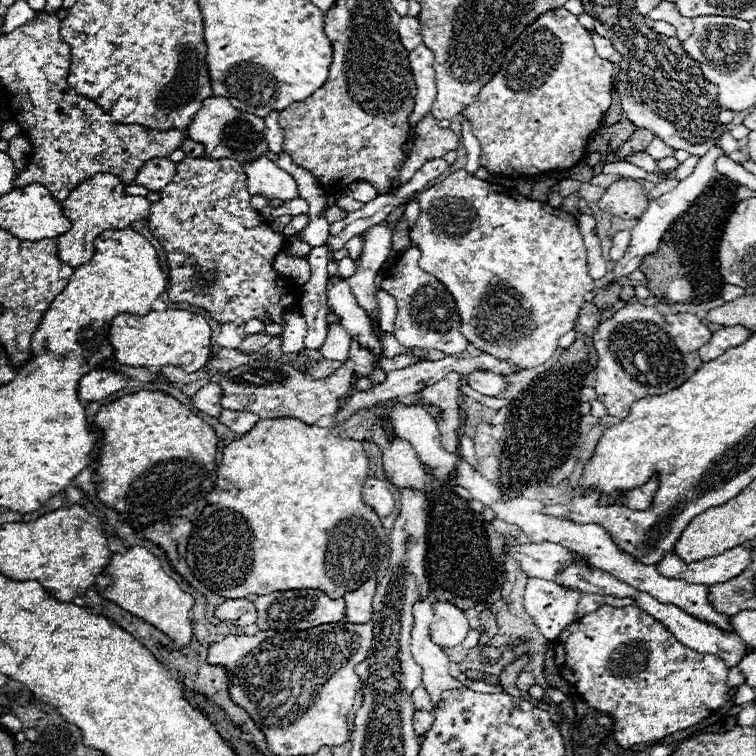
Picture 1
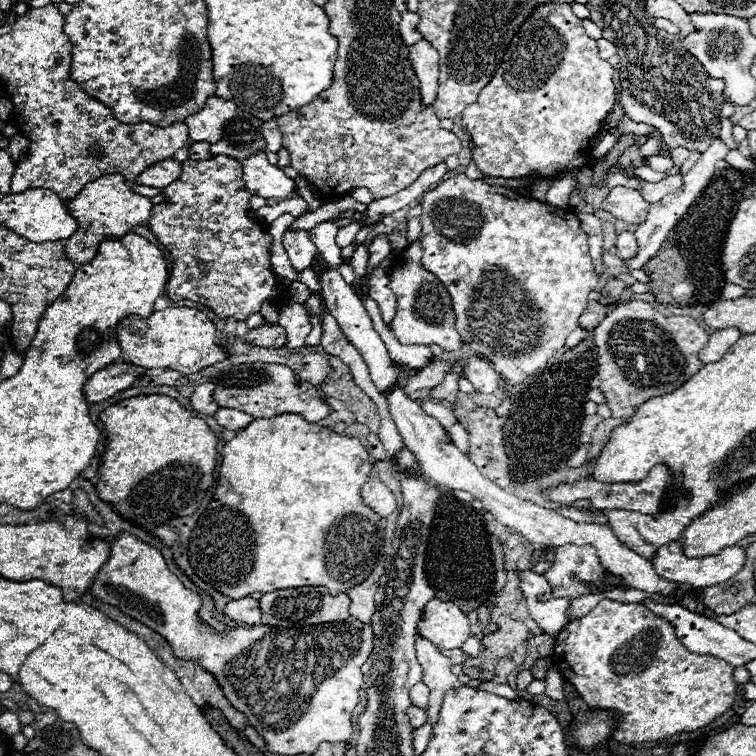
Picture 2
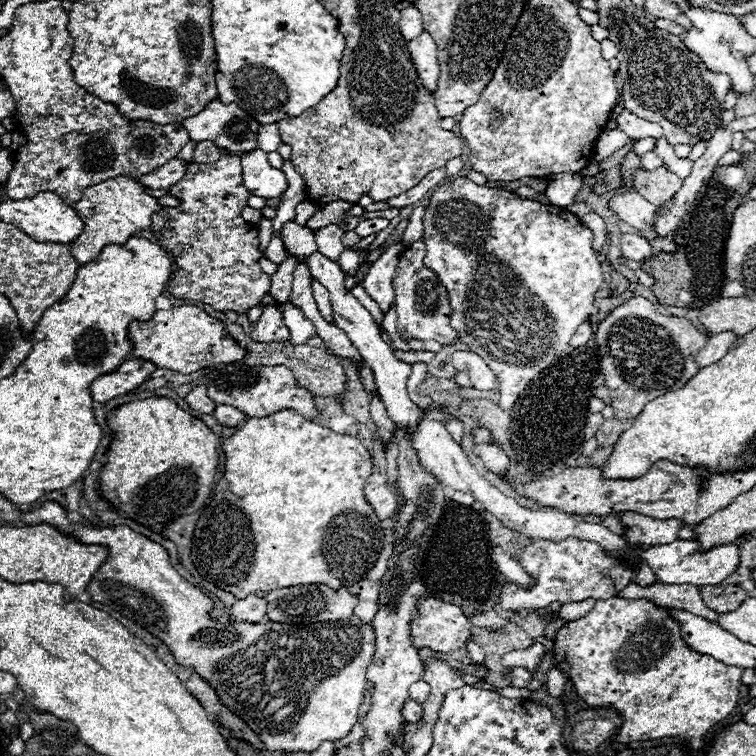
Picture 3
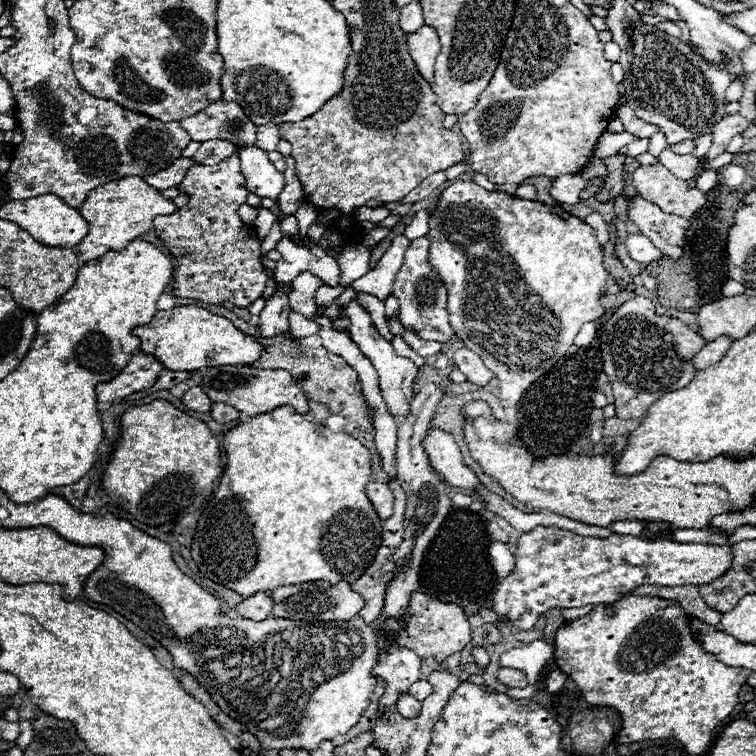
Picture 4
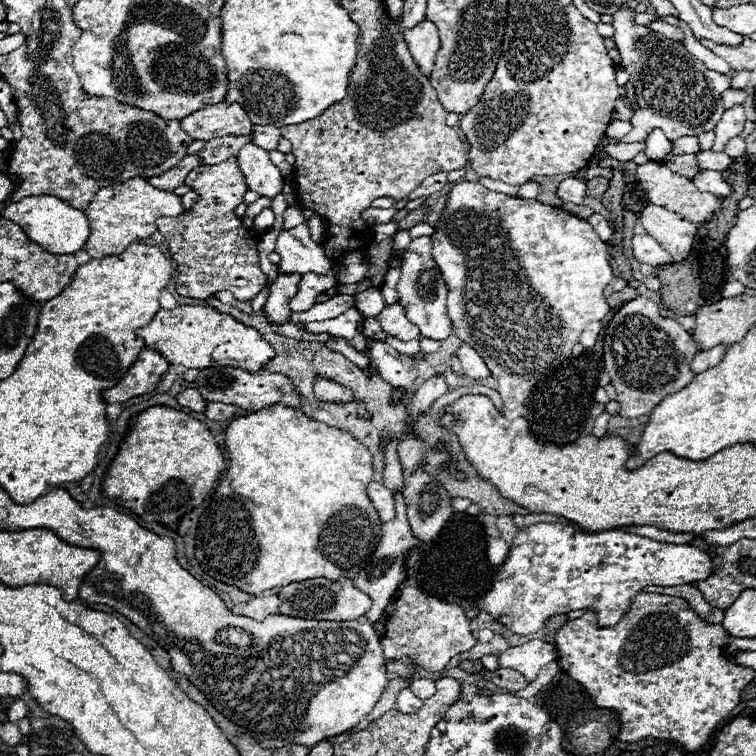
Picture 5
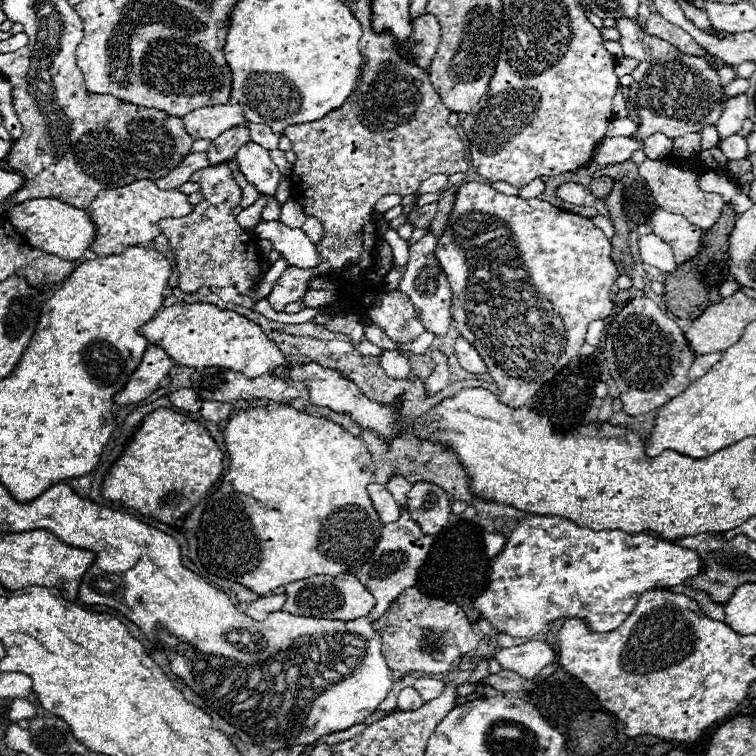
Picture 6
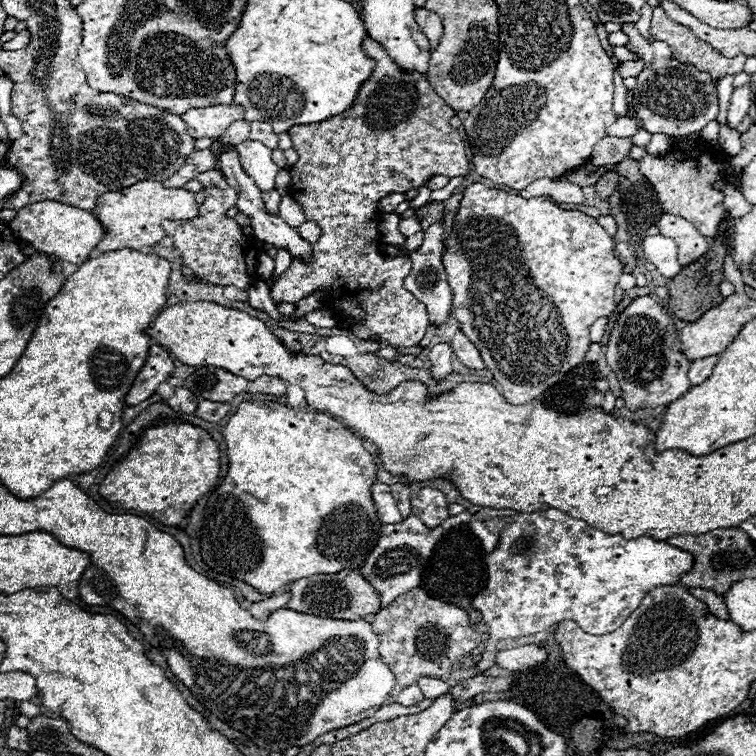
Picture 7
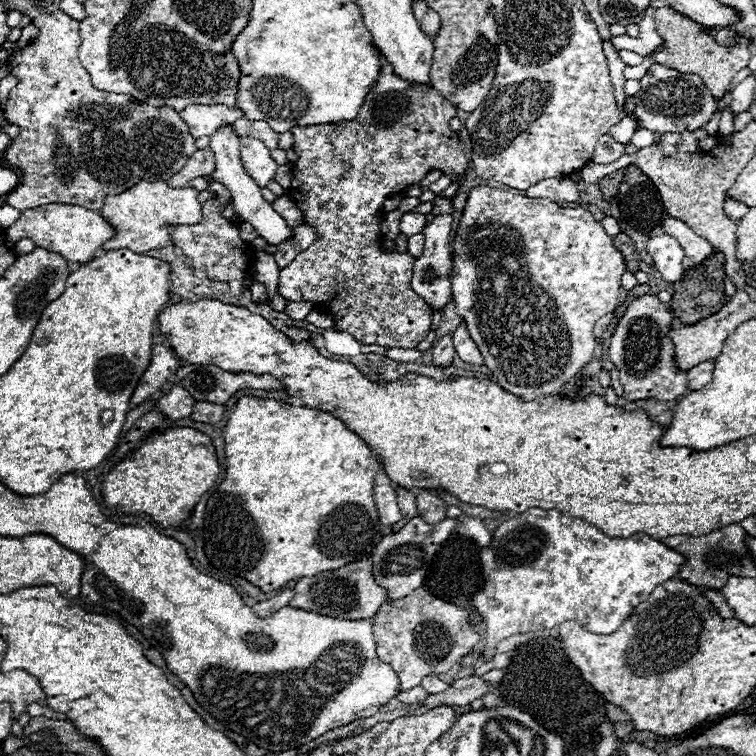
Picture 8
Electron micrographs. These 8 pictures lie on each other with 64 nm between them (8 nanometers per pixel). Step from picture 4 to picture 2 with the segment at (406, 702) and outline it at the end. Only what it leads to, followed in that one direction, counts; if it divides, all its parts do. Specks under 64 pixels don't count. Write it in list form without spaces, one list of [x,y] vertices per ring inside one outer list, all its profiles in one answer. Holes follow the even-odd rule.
[[[412,706],[412,708],[410,708],[408,716],[410,716],[410,724],[412,724],[414,728],[420,728],[420,726],[422,726],[422,724],[426,724],[426,720],[428,720],[426,712],[424,712],[422,708],[416,708],[416,706]]]

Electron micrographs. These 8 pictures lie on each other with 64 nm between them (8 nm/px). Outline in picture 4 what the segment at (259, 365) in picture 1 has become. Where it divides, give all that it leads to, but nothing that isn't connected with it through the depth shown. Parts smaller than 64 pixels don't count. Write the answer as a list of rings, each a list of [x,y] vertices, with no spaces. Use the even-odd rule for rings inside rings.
[[[220,366],[220,368],[204,368],[202,374],[202,390],[212,402],[222,402],[228,406],[238,408],[246,416],[258,416],[276,410],[278,406],[292,406],[296,412],[306,414],[308,412],[308,398],[306,394],[296,386],[296,380],[290,376],[290,372],[278,368],[278,370],[262,370],[252,366]]]

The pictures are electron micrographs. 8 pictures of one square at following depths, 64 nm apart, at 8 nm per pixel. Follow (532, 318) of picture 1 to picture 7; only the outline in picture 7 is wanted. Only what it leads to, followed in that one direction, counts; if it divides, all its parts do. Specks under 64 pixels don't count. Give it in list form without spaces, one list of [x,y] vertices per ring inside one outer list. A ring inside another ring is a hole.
[[[470,184],[464,188],[462,192],[462,202],[458,208],[458,214],[454,218],[454,226],[450,236],[446,238],[446,252],[442,254],[442,264],[448,276],[448,284],[452,288],[454,294],[454,304],[452,304],[452,314],[454,318],[460,322],[462,334],[468,336],[468,340],[478,348],[478,352],[482,354],[482,360],[486,362],[486,368],[492,372],[492,378],[496,380],[502,396],[510,402],[510,404],[526,404],[534,398],[538,398],[542,392],[546,392],[550,386],[554,386],[566,372],[570,372],[574,366],[578,366],[584,360],[584,354],[588,352],[590,336],[588,330],[592,326],[594,320],[598,318],[608,318],[614,308],[616,308],[616,300],[614,300],[614,288],[618,284],[618,278],[622,274],[622,262],[614,256],[614,242],[612,238],[606,234],[606,230],[596,222],[596,218],[586,216],[578,210],[562,210],[556,204],[544,200],[544,198],[522,198],[516,194],[508,194],[504,190],[498,188],[488,188],[484,184]]]

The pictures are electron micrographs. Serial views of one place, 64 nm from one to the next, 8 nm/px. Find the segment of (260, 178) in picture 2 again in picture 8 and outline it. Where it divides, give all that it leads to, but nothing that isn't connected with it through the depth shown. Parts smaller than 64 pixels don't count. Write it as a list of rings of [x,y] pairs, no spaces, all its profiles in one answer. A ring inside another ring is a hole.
[[[242,138],[240,140],[240,158],[246,172],[256,180],[260,188],[266,188],[270,180],[274,180],[278,164],[272,160],[270,150],[258,138]]]

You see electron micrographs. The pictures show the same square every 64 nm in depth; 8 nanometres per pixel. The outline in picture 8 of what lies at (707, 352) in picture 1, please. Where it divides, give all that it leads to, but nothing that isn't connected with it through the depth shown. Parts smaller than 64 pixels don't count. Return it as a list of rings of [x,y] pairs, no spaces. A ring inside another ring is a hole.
[[[706,360],[690,368],[688,370],[688,388],[698,390],[704,384],[708,384],[712,380],[712,370],[714,370],[714,360]]]

